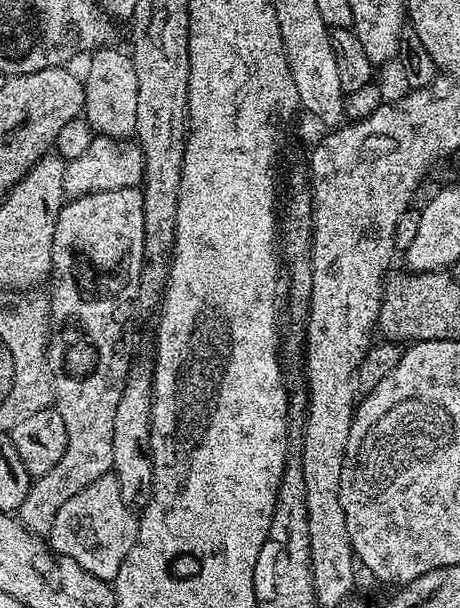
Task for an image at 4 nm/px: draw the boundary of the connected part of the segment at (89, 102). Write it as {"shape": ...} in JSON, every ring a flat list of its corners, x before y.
{"shape":[[102,47,88,54,89,66,83,72,85,82,85,122,94,134,129,139,137,132,135,107,139,107,139,79,135,75,132,56,121,49]]}

